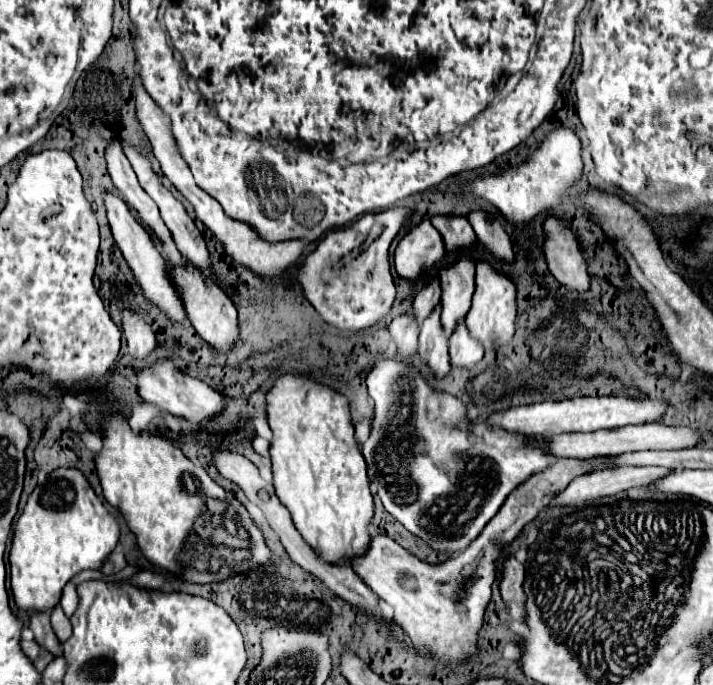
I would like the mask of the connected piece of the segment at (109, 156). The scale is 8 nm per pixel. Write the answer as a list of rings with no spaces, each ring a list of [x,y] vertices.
[[[112,139],[106,147],[106,165],[108,165],[108,173],[112,177],[112,183],[116,185],[118,193],[128,203],[128,207],[136,209],[140,213],[142,221],[148,225],[148,229],[152,229],[162,239],[162,255],[166,257],[166,261],[172,265],[184,263],[180,251],[176,249],[176,245],[172,241],[168,227],[160,219],[158,207],[152,203],[152,199],[148,199],[148,193],[140,187],[136,173],[132,171],[132,165],[128,163],[126,155],[122,153],[122,145],[118,139]]]

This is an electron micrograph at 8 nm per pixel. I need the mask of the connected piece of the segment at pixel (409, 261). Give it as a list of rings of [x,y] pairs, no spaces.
[[[424,219],[400,239],[394,253],[394,263],[400,277],[416,281],[422,273],[434,269],[434,265],[440,265],[442,257],[442,235],[432,227],[430,219]]]

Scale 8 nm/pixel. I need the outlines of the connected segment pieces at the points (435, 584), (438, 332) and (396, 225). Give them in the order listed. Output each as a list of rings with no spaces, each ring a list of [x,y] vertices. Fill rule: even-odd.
[[[604,457],[588,461],[556,459],[556,463],[550,467],[526,479],[508,495],[492,523],[484,527],[478,539],[442,565],[428,565],[410,555],[390,537],[378,533],[372,533],[368,551],[364,551],[364,555],[348,557],[346,561],[352,565],[356,575],[360,575],[360,579],[364,579],[364,583],[392,607],[394,621],[408,633],[414,645],[426,653],[432,653],[434,659],[444,659],[446,663],[458,663],[470,655],[478,655],[476,635],[482,627],[484,609],[490,601],[494,561],[500,549],[508,545],[522,531],[522,527],[530,523],[560,491],[564,491],[572,479],[586,475],[588,463],[592,461],[604,463]]]
[[[440,305],[432,309],[432,315],[428,315],[420,327],[420,355],[432,369],[434,377],[444,377],[450,371],[448,337],[440,323]]]
[[[397,207],[362,215],[350,227],[326,233],[316,249],[304,257],[296,269],[296,281],[326,323],[344,331],[358,331],[374,325],[388,313],[396,297],[388,249],[411,210]]]

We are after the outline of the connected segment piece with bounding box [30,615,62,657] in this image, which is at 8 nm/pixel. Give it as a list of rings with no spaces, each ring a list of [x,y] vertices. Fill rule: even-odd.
[[[32,615],[30,619],[30,629],[34,631],[34,639],[46,647],[48,651],[52,651],[52,655],[62,655],[60,651],[60,641],[58,637],[54,635],[52,631],[52,625],[50,625],[50,615]]]

